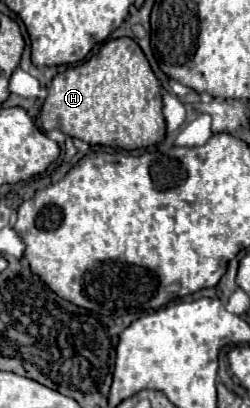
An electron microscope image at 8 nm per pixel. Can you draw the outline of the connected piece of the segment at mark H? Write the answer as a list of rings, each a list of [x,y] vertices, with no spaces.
[[[130,37],[110,39],[88,61],[56,75],[40,111],[46,131],[58,129],[88,145],[120,147],[124,151],[144,149],[164,139],[164,117],[160,83],[148,59]]]

